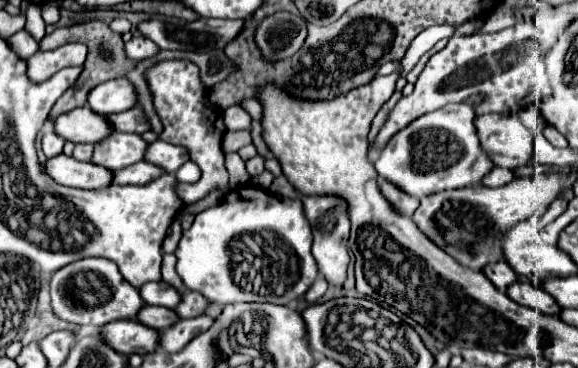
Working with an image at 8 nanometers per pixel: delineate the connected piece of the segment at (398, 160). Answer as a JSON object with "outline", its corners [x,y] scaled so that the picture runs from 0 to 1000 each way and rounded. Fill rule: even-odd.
{"outline":[[[824,255],[796,283],[779,283],[775,293],[720,321],[706,348],[678,370],[657,413],[657,429],[647,446],[654,478],[723,543],[754,522],[834,500],[837,478],[855,457],[820,342],[820,288],[834,272],[837,261]]]}

